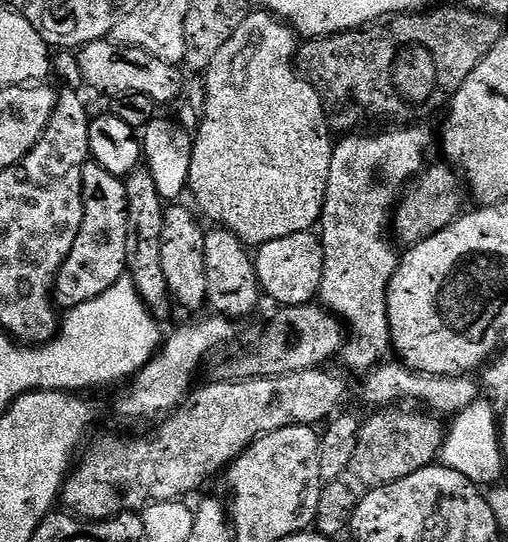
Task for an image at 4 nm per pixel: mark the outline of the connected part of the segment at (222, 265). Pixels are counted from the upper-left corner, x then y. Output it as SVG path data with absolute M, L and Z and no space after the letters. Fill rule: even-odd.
M219 226L206 231L204 269L208 277L206 301L213 314L221 315L223 319L239 321L238 319L248 318L257 309L258 302L263 302L264 292L258 284L254 255L248 250L247 244L238 240L236 233Z

